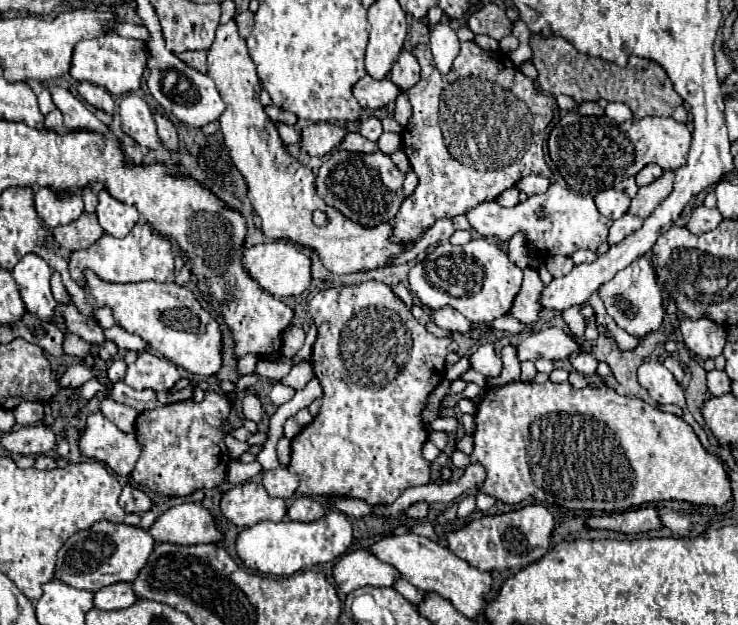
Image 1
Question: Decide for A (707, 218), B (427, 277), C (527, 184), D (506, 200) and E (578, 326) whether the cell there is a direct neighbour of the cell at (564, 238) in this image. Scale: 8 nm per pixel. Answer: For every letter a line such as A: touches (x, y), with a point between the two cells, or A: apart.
A: apart
B: touches (488, 237)
C: touches (541, 193)
D: touches (504, 206)
E: apart

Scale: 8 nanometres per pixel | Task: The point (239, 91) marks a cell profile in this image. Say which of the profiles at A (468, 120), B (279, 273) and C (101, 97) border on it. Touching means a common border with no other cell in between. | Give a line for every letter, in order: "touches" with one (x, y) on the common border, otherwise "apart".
A: touches (394, 240)
B: touches (289, 240)
C: apart

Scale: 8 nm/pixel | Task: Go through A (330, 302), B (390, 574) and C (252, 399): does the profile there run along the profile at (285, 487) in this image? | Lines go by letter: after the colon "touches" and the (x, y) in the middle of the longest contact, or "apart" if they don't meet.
A: touches (297, 476)
B: apart
C: apart

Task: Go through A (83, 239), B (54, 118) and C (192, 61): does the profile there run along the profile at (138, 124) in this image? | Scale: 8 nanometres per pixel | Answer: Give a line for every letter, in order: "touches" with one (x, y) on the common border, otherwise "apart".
A: apart
B: apart
C: apart

